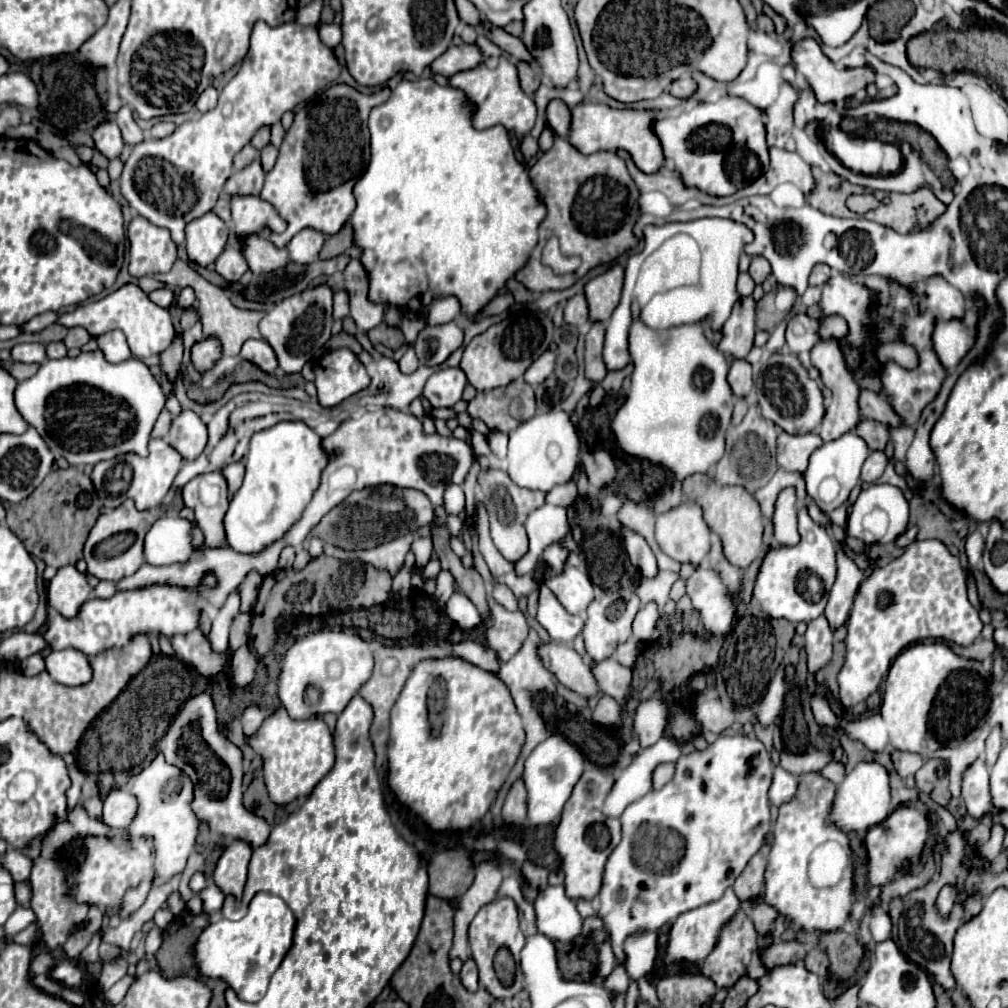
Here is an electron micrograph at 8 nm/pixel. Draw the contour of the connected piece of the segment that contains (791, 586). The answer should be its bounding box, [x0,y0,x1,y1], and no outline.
[753,510,837,622]

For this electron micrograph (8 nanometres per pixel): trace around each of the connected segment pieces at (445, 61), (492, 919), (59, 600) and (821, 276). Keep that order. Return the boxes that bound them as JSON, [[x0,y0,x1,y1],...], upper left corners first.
[[431,44,483,78],[469,898,525,1000],[47,566,91,618],[809,264,831,286]]

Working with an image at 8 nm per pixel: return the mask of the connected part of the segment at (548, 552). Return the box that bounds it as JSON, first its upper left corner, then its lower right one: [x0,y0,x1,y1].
[539,540,569,580]

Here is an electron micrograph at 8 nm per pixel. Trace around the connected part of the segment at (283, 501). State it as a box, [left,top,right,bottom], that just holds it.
[223,422,333,554]

